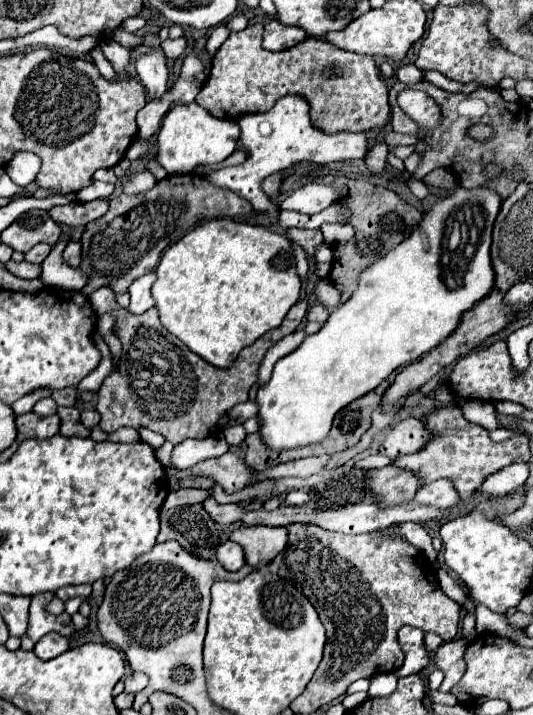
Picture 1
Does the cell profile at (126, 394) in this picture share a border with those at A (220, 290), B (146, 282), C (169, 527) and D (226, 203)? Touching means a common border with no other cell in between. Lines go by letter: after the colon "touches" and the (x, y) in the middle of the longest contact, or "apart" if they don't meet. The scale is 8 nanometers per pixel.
A: touches (206, 359)
B: touches (140, 313)
C: apart
D: touches (103, 286)

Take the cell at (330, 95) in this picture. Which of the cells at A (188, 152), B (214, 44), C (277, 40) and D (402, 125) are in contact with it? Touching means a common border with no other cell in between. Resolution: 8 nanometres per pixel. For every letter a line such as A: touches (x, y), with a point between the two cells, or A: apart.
A: touches (211, 114)
B: touches (221, 44)
C: touches (281, 50)
D: touches (389, 105)

